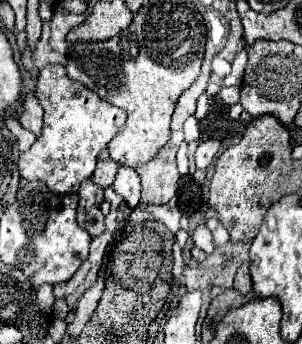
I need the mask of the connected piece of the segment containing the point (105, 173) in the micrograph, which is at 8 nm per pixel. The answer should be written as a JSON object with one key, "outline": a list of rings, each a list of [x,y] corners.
{"outline":[[[103,150],[103,152],[99,154],[97,170],[93,172],[91,180],[93,180],[99,188],[109,188],[109,186],[113,184],[113,180],[115,180],[117,170],[119,170],[119,164],[109,158],[109,152],[107,152],[107,150]]]}

